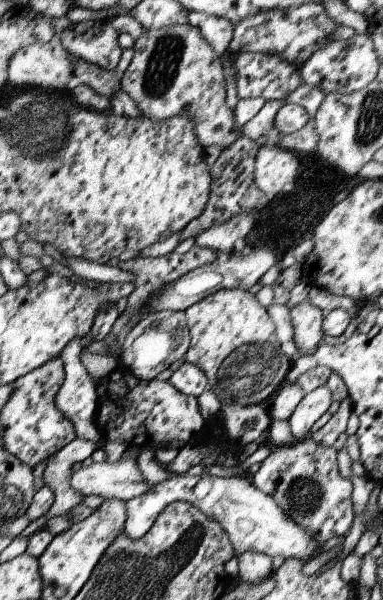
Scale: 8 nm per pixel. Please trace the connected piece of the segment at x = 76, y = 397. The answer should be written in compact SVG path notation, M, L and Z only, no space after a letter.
M74 338L74 340L70 340L70 344L61 352L60 358L65 368L65 379L62 388L56 393L54 402L56 408L72 422L75 434L82 438L82 440L94 442L94 446L98 447L101 444L102 436L98 428L96 428L98 406L97 392L94 378L88 374L81 360L83 351L82 339L83 338Z

